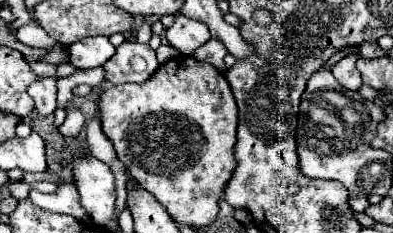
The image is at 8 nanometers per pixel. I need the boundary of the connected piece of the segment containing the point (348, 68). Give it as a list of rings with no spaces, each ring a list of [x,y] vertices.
[[[353,53],[353,55],[343,57],[343,59],[331,69],[333,77],[335,77],[345,89],[353,89],[353,91],[357,91],[357,89],[363,85],[361,73],[357,73],[355,63],[357,63],[357,55]]]

